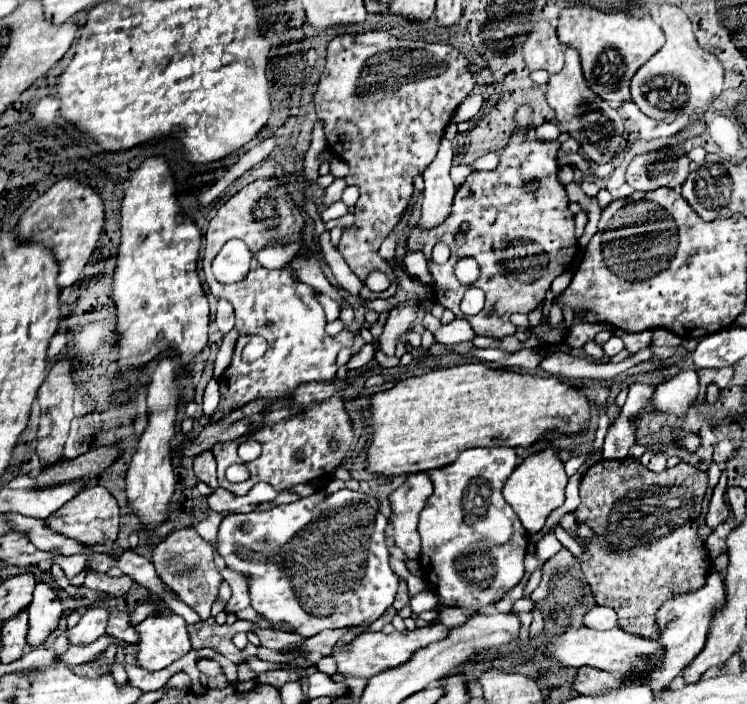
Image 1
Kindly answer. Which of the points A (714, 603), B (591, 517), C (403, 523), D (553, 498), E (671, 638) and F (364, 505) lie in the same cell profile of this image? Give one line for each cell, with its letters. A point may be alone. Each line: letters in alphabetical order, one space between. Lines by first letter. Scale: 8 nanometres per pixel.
A E
B
C
D
F

